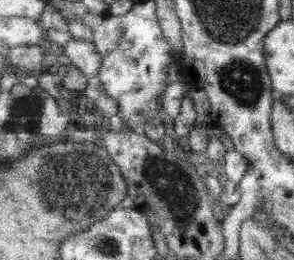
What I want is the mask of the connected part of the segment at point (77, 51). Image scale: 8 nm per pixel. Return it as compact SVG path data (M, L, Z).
M71 38L64 46L65 54L85 78L98 75L103 63L103 56L98 52L94 42L81 38Z

